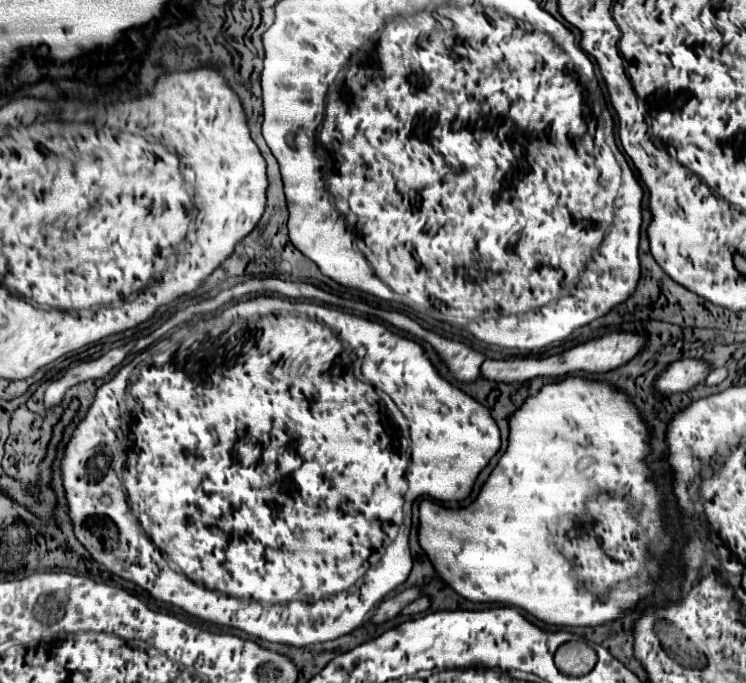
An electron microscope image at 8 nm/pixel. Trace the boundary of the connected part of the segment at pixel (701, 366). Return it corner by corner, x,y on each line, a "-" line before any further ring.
678,360
662,372
662,376
654,382
654,388
664,394
688,392
698,382
704,382
708,372
710,366
702,360

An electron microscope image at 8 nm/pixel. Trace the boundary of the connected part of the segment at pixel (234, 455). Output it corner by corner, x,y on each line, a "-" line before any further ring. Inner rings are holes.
256,296
248,302
238,302
230,306
230,314
238,316
232,322
228,322
228,312
222,312
214,314
208,320
200,320
194,326
182,326
174,330
168,340
160,340
162,346
150,352
146,350
142,356
132,360
132,364
122,366
114,380
98,388
94,404
90,406
86,418
76,426
72,440
66,444
60,470
64,476
64,490
70,504
70,518
74,524
76,538
90,552
90,556
96,562
104,564
112,574
138,584
154,598
174,604
202,620
240,628
246,634
258,636
268,642
284,642
296,648
304,648
308,644
328,642
356,630
368,618
374,606
378,606
390,592
394,592
394,588
398,588
408,578
412,570
412,556
408,550
408,515
412,515
413,503
423,497
442,502
464,500
470,494
478,472
498,452
500,430
484,406
480,406
474,398
460,392
456,386
438,376
426,352
414,340
408,340
400,334
392,334
374,320
346,314
336,308
326,308
312,302
290,302
280,298
276,300
276,304
278,310
290,314
270,314
264,318
254,316
260,314
260,296
-
340,340
352,346
354,356
360,360
364,382
360,382
352,374
352,370
342,366
-
378,390
388,394
398,406
398,410
404,414
408,426
408,450
406,446
402,446
398,428
390,418
384,400
378,396

